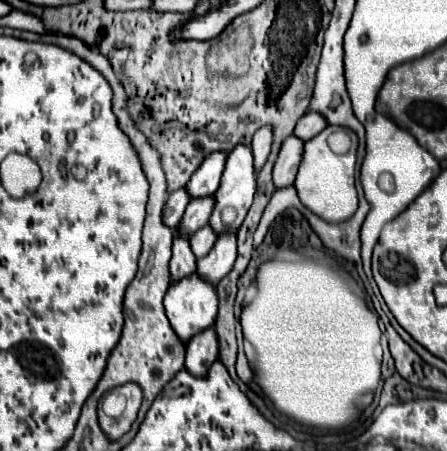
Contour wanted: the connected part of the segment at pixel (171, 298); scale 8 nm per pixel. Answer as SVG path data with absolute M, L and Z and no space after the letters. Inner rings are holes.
M197 272L171 284L165 294L165 314L183 342L209 326L217 316L217 290Z

